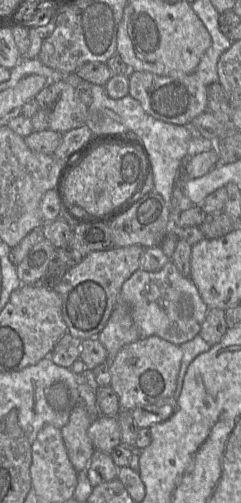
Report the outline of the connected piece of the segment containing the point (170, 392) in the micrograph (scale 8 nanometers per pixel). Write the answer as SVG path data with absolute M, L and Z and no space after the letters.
M152 335L125 345L110 363L110 386L118 395L120 410L134 410L143 405L172 397L176 391L183 352L163 338Z

